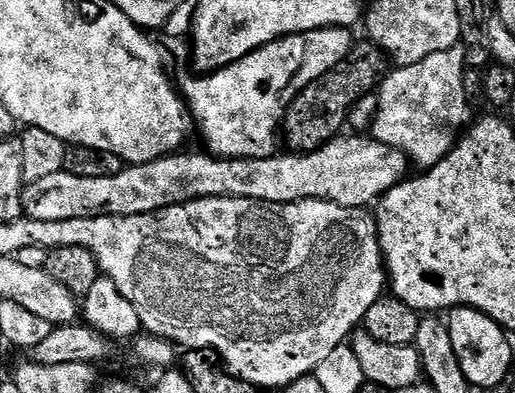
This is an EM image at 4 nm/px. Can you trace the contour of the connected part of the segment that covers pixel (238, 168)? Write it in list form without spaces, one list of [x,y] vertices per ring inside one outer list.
[[[342,134],[322,148],[304,154],[227,160],[201,151],[189,152],[186,156],[161,156],[150,164],[125,166],[114,176],[76,176],[70,170],[62,170],[24,185],[24,215],[39,222],[63,222],[67,218],[92,216],[138,216],[185,204],[189,200],[216,196],[251,198],[276,204],[330,200],[339,206],[368,209],[406,179],[408,172],[405,171],[411,168],[411,161],[399,148],[381,144],[368,135],[349,135]]]

